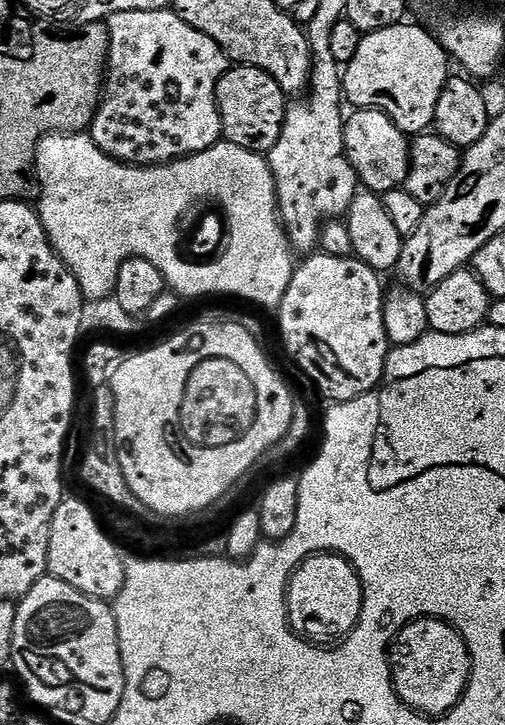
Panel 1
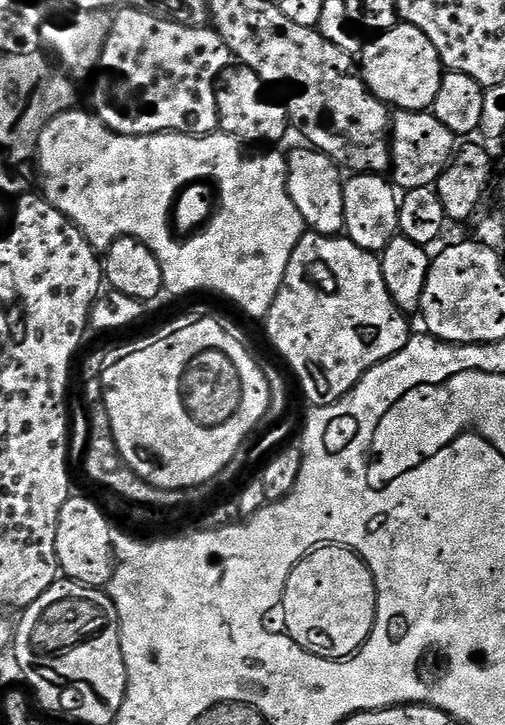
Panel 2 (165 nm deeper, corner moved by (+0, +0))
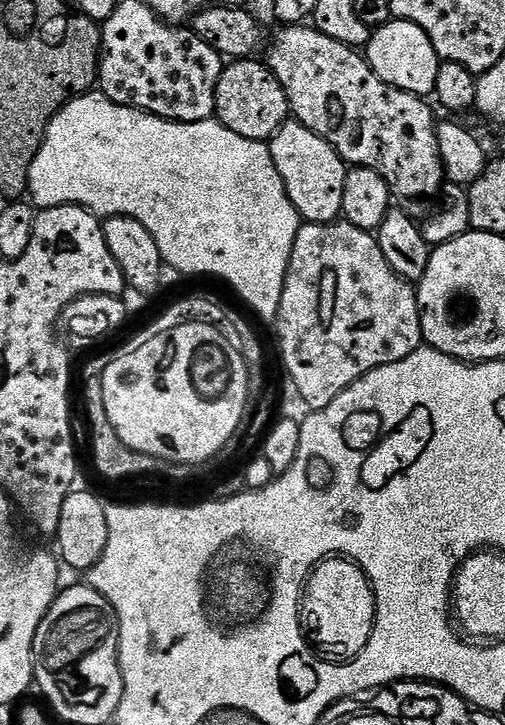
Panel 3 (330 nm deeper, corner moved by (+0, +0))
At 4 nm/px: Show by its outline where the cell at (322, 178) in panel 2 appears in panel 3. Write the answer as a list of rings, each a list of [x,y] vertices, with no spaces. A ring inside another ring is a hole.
[[[289,119],[270,141],[274,166],[282,174],[286,194],[298,210],[301,221],[310,224],[330,224],[341,219],[344,207],[342,194],[346,190],[349,169],[344,160],[314,130],[310,130],[299,120]]]

